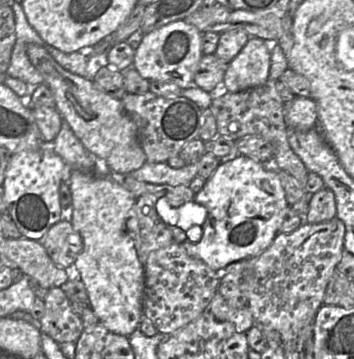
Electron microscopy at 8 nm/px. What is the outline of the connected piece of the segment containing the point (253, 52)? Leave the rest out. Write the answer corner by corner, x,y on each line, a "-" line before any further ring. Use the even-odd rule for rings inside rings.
249,38
238,55
228,64
223,89
236,93
266,84
269,80
271,54
265,40

